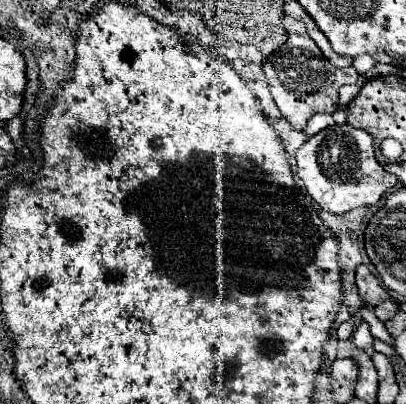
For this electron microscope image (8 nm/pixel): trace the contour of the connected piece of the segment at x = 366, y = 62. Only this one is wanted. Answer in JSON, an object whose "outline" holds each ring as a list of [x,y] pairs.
{"outline":[[[361,54],[361,56],[355,56],[355,58],[353,58],[353,66],[355,66],[355,70],[357,70],[361,76],[363,76],[367,70],[371,70],[373,64],[375,64],[375,62],[373,62],[371,56],[363,56],[363,54]]]}

